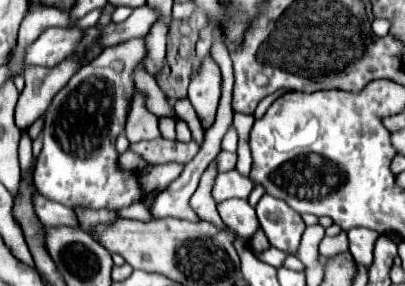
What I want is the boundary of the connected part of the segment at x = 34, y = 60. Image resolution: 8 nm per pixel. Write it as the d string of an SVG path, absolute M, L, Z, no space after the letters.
M46 28L36 42L32 42L24 52L22 70L30 66L56 66L62 62L74 46L78 46L82 38L82 30L66 30L66 28Z

